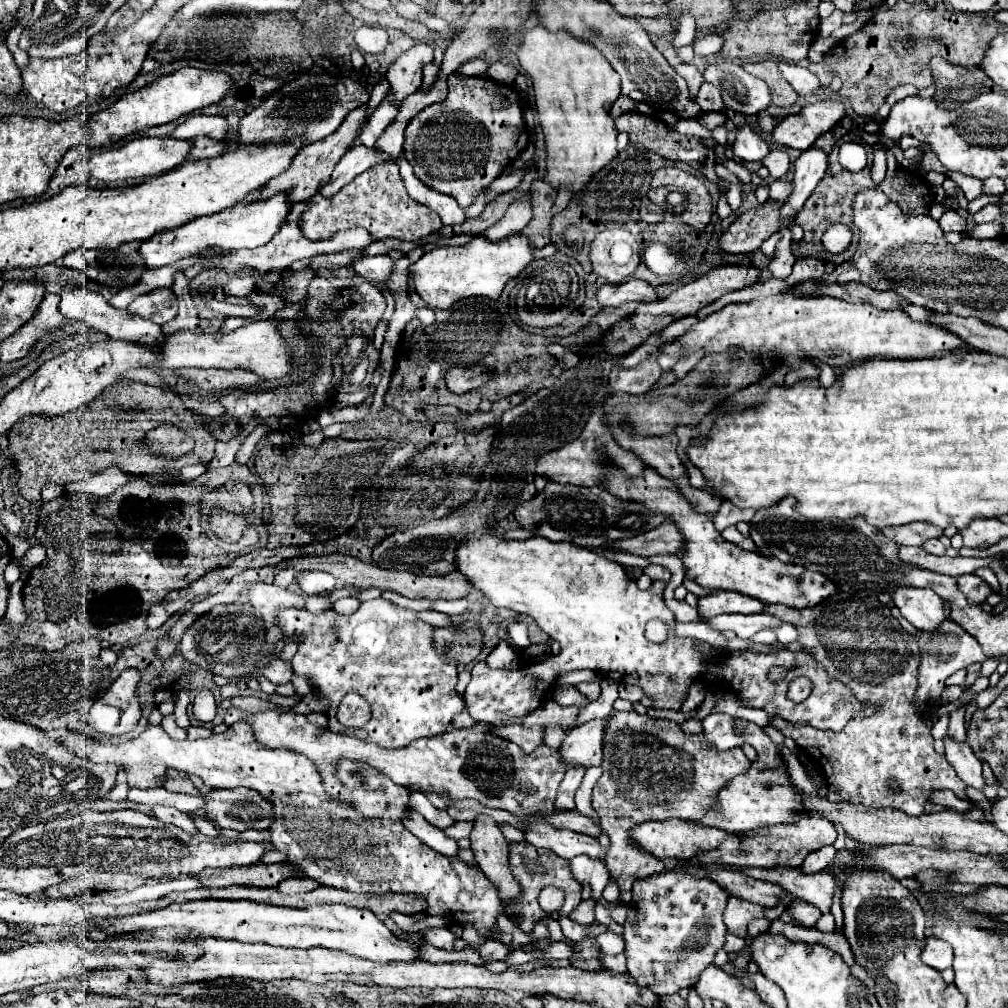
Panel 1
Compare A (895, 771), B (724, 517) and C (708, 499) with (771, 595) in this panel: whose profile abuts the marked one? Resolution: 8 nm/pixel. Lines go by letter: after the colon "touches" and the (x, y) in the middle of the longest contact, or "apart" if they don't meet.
A: touches (802, 608)
B: touches (714, 525)
C: touches (690, 502)

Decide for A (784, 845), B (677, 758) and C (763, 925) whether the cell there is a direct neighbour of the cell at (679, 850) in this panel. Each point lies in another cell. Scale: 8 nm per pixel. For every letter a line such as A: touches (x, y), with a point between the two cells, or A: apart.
A: touches (712, 848)
B: touches (653, 820)
C: apart

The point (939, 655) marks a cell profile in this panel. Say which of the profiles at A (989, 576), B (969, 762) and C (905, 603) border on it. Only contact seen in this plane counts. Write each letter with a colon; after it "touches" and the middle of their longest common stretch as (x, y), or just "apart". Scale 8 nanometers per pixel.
A: apart
B: apart
C: touches (934, 629)

